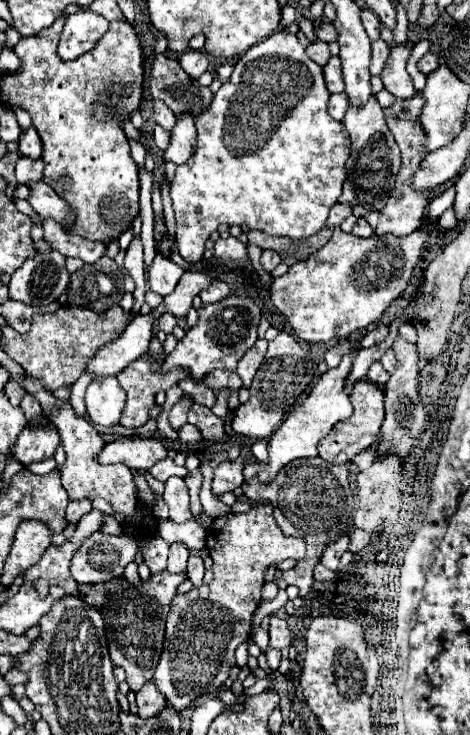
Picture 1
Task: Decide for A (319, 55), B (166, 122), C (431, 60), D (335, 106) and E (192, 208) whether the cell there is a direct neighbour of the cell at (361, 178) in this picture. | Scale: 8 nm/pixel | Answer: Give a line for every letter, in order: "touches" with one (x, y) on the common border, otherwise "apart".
A: apart
B: apart
C: apart
D: touches (345, 112)
E: touches (347, 160)

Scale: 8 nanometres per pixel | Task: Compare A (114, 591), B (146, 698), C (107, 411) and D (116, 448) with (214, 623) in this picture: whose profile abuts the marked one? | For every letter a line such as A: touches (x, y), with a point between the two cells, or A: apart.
A: touches (164, 635)
B: touches (160, 691)
C: apart
D: apart

